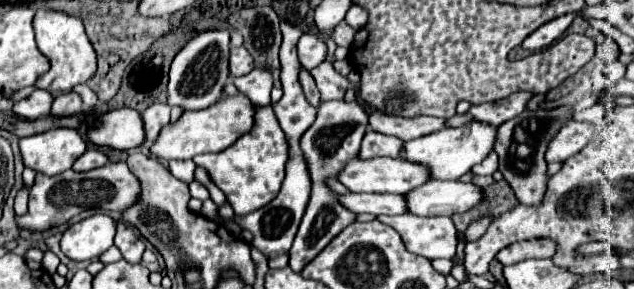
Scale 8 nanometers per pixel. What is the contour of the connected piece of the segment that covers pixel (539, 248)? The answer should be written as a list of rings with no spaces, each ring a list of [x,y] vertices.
[[[526,240],[526,242],[516,242],[498,252],[498,260],[502,266],[510,266],[528,258],[552,258],[556,246],[550,240]]]

